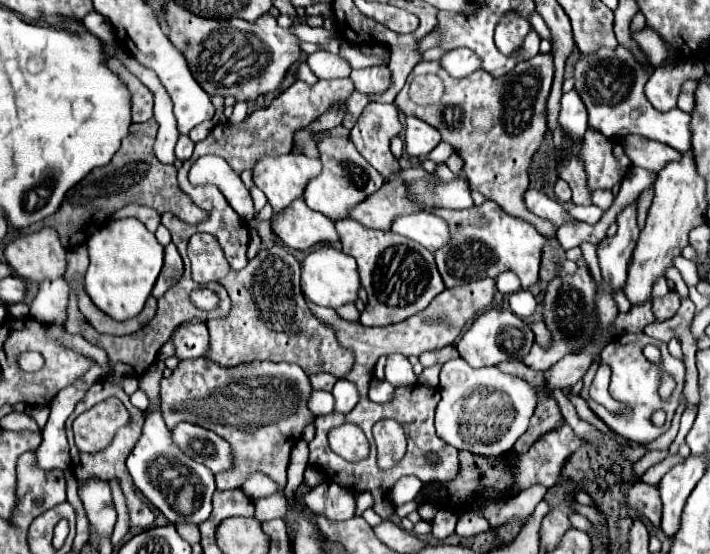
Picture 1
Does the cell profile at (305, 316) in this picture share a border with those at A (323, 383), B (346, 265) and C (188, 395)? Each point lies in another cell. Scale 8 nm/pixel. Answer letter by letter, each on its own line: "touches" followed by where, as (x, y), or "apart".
A: touches (324, 372)
B: touches (300, 282)
C: touches (260, 360)

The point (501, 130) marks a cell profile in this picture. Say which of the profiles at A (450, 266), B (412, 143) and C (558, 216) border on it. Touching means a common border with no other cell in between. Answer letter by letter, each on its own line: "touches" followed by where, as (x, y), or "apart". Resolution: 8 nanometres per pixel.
A: touches (517, 217)
B: touches (427, 123)
C: touches (534, 213)

